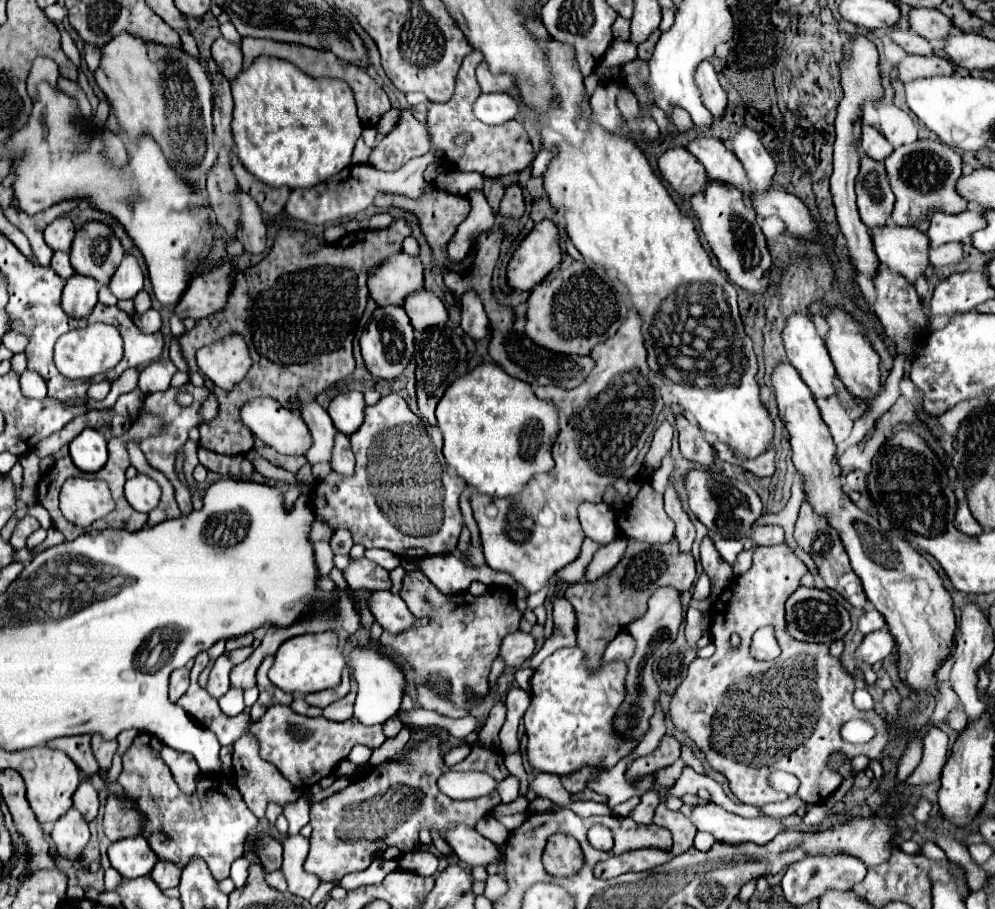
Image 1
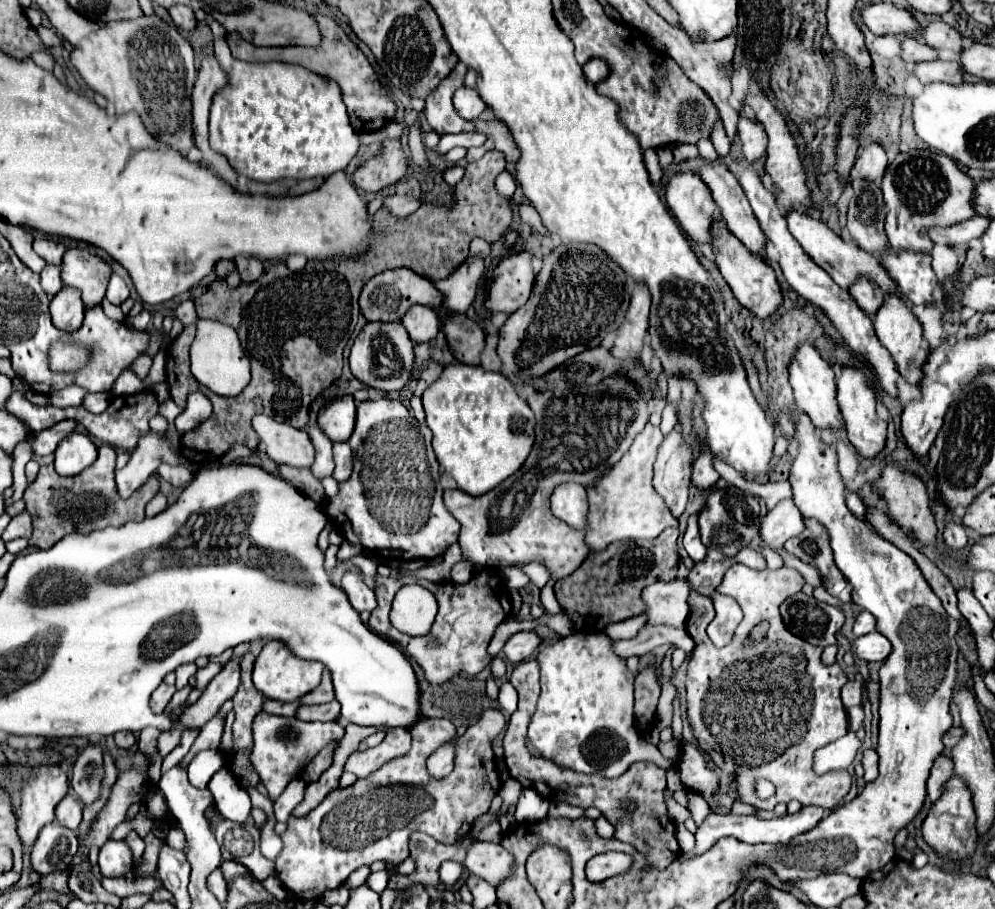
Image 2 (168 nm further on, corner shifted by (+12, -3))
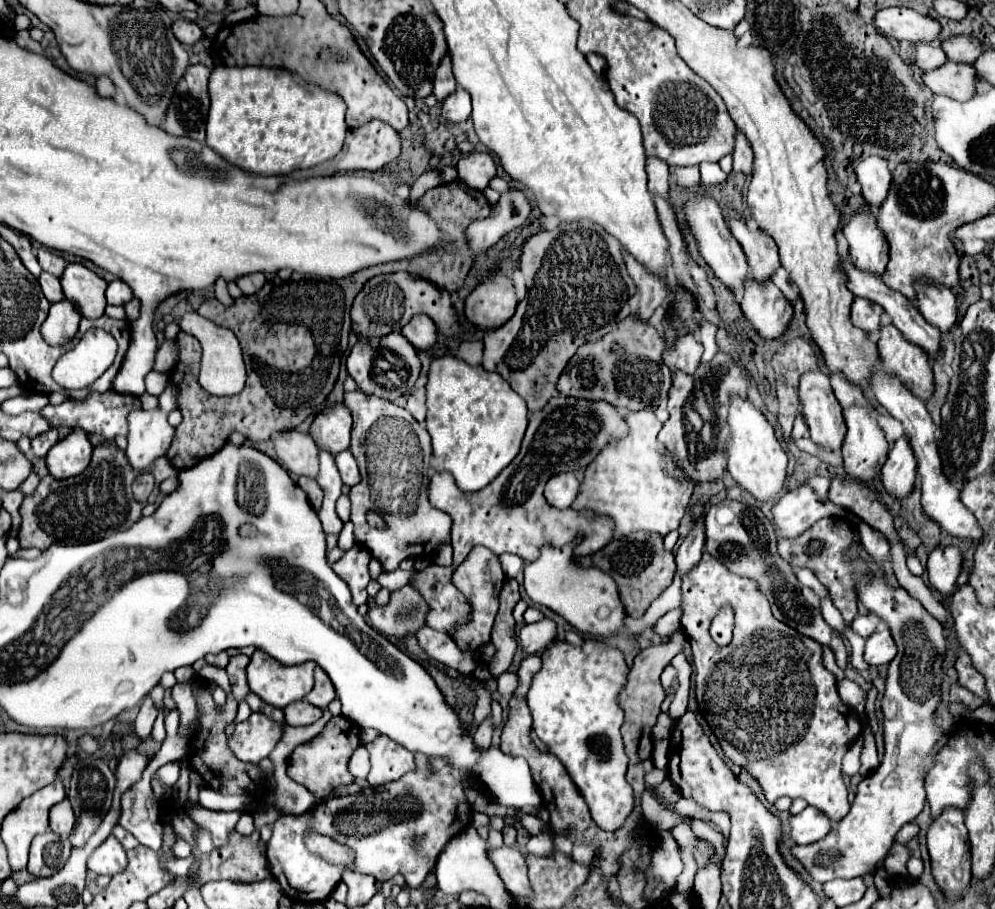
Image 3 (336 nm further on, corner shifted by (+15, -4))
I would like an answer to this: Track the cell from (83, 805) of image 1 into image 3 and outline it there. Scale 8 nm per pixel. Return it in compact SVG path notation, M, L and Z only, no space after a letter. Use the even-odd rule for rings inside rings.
M65 798L63 802L59 802L57 806L53 806L51 810L51 818L49 818L49 824L51 824L51 830L55 834L69 834L73 830L73 824L75 824L75 812L71 808L71 802Z

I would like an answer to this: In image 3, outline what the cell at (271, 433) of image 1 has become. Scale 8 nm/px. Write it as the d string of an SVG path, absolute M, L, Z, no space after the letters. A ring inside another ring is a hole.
M297 430L281 432L281 436L273 438L275 460L289 472L297 476L317 476L319 470L319 448L311 434L303 434Z

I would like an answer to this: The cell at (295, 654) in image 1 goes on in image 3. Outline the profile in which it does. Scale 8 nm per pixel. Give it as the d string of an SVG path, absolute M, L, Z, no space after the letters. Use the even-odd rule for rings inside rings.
M255 650L255 654L251 656L251 662L247 666L247 682L249 682L251 692L257 694L263 702L273 704L275 708L285 708L287 704L297 702L309 694L309 690L313 688L315 666L317 666L315 662L305 662L299 666L285 666L279 660L271 658L267 652Z

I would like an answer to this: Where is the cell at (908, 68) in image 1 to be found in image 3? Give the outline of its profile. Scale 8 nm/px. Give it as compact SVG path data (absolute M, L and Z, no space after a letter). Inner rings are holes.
M945 62L941 68L925 72L923 84L933 94L945 94L953 100L969 100L975 92L975 70L971 64Z

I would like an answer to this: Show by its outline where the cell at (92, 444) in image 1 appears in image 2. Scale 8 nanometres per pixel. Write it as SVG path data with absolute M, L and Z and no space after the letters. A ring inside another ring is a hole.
M70 433L66 439L60 441L58 449L56 449L56 471L60 475L78 475L80 471L84 471L86 467L90 467L96 461L96 445L92 443L92 439L88 435L82 433Z

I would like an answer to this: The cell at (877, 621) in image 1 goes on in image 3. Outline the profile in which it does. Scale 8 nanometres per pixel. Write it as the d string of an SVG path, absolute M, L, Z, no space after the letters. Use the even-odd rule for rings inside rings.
M867 614L867 616L857 616L857 618L851 622L851 628L853 628L853 632L857 632L859 636L869 638L869 636L875 632L877 624L879 624L879 618L877 618L875 614Z

